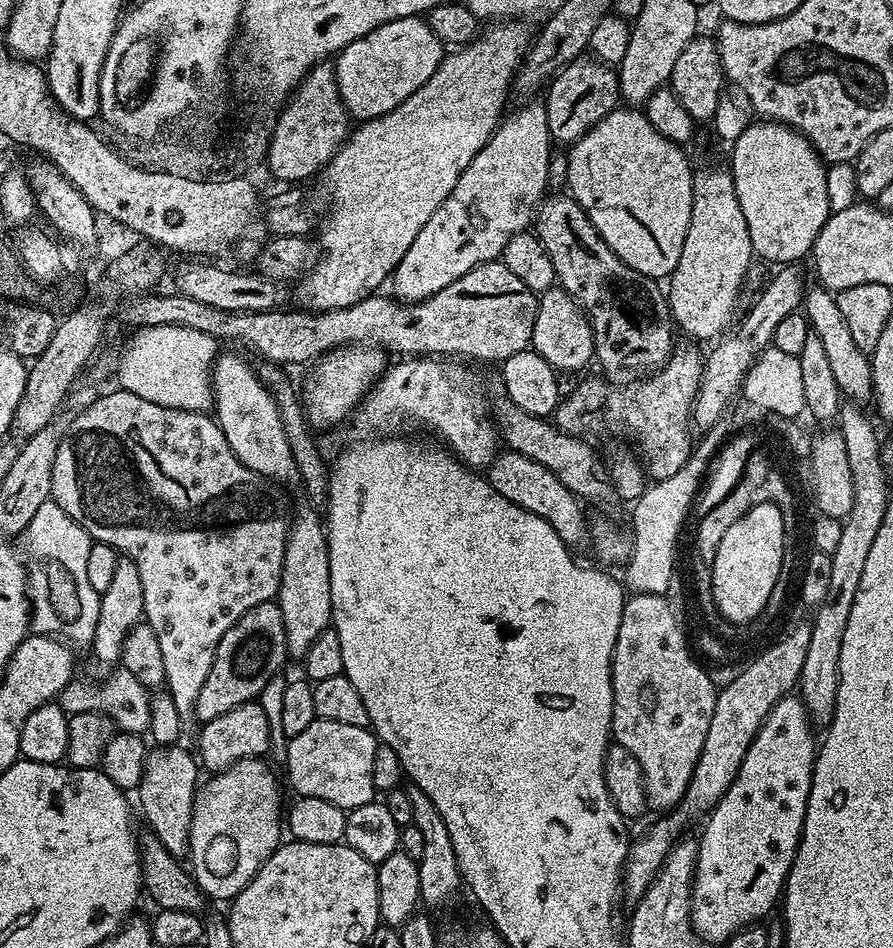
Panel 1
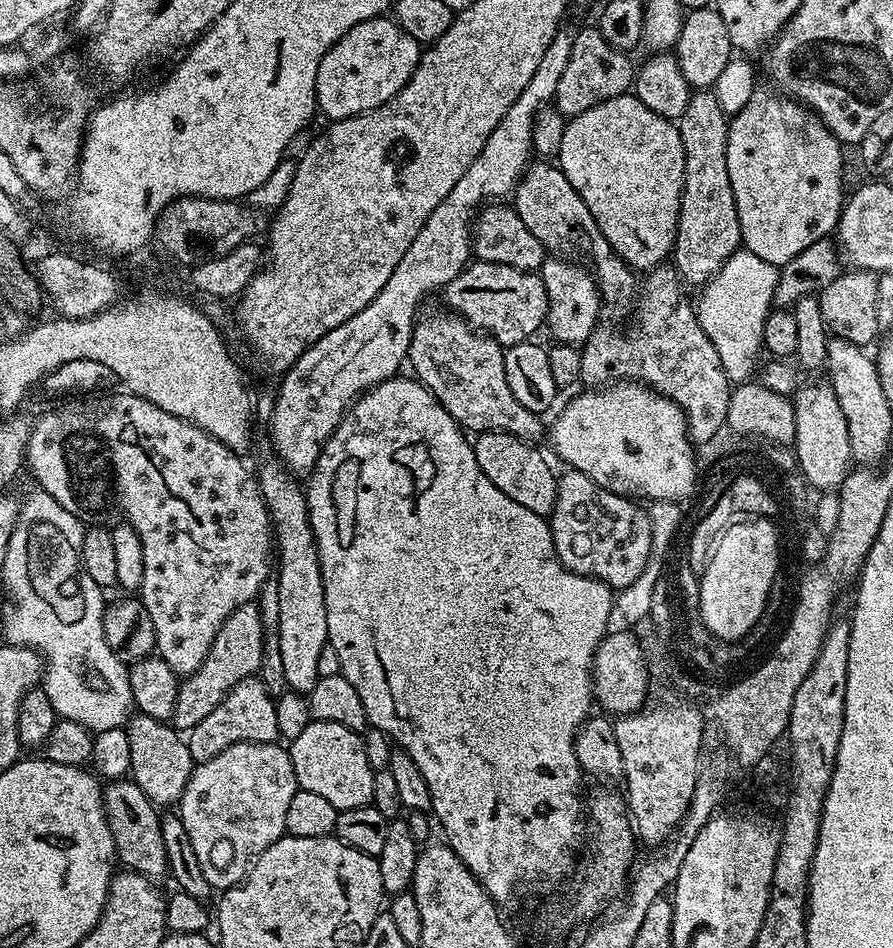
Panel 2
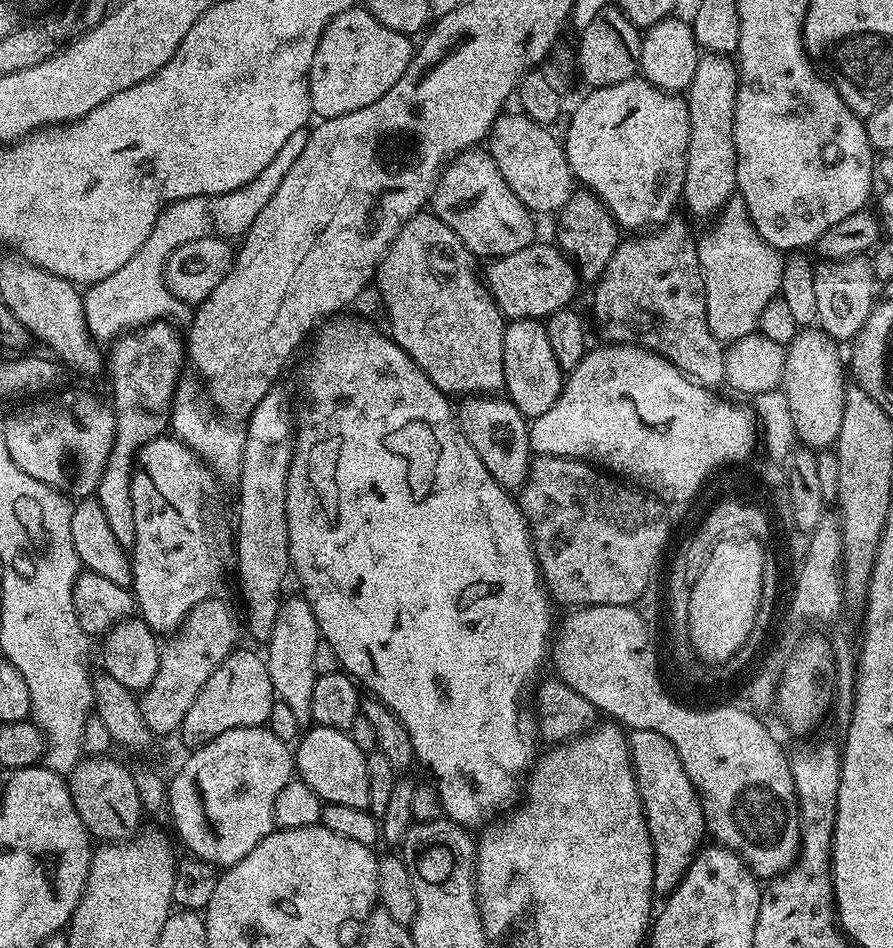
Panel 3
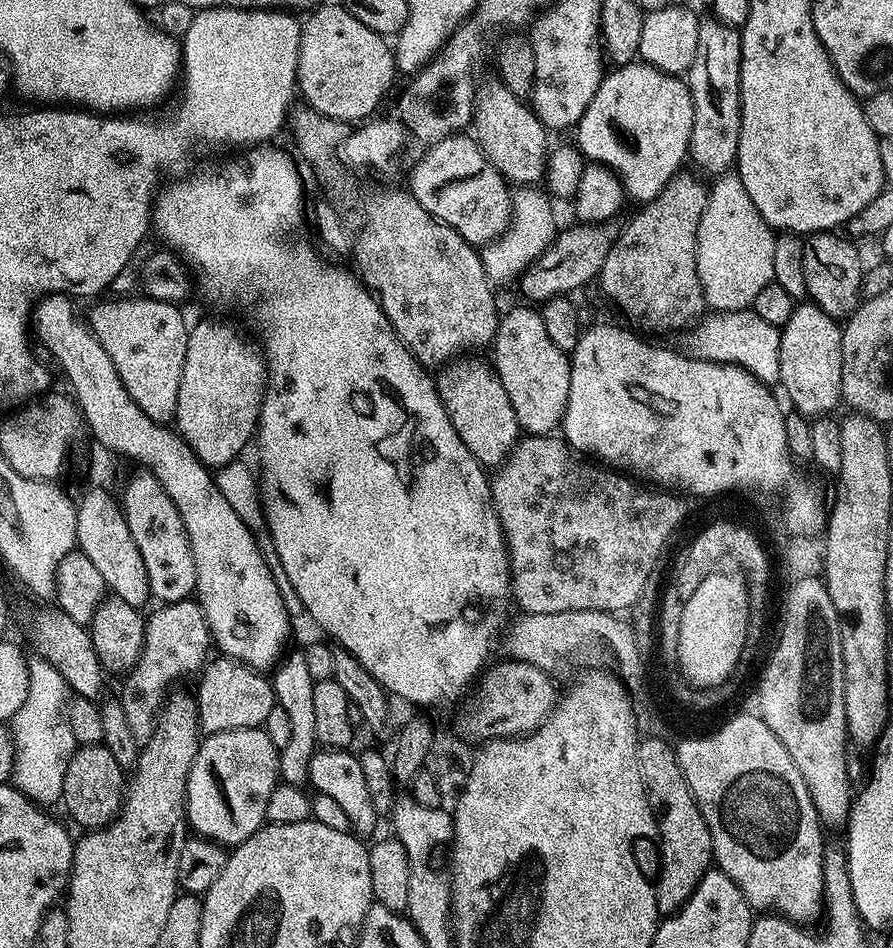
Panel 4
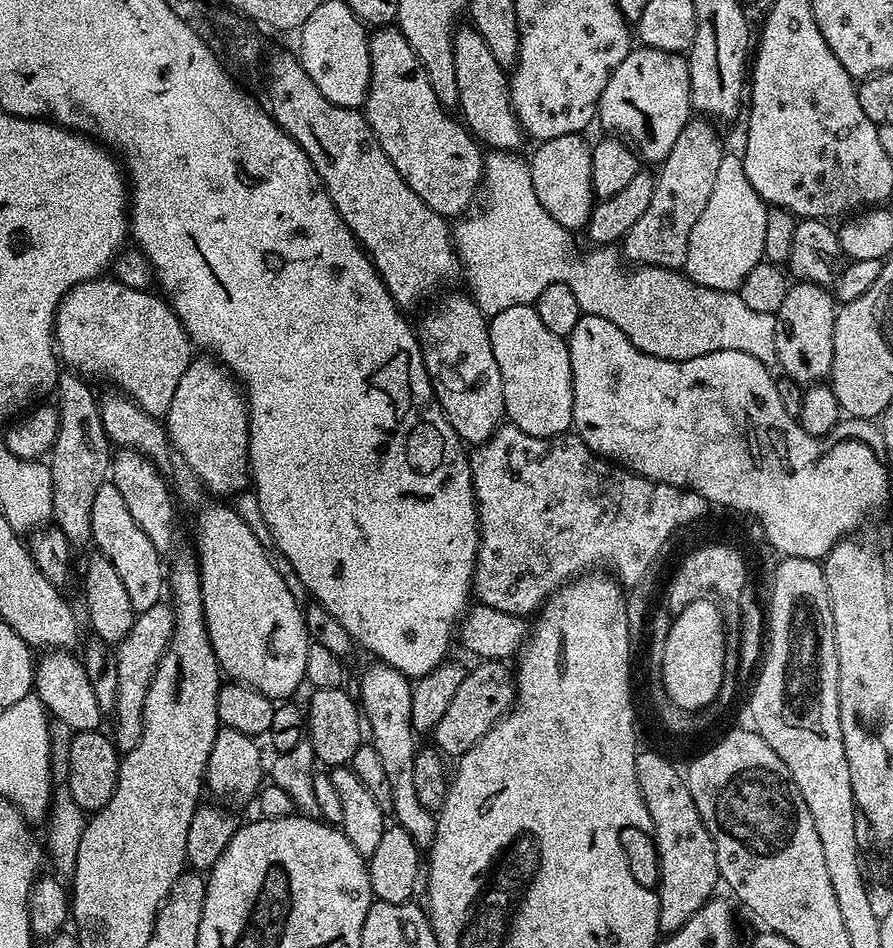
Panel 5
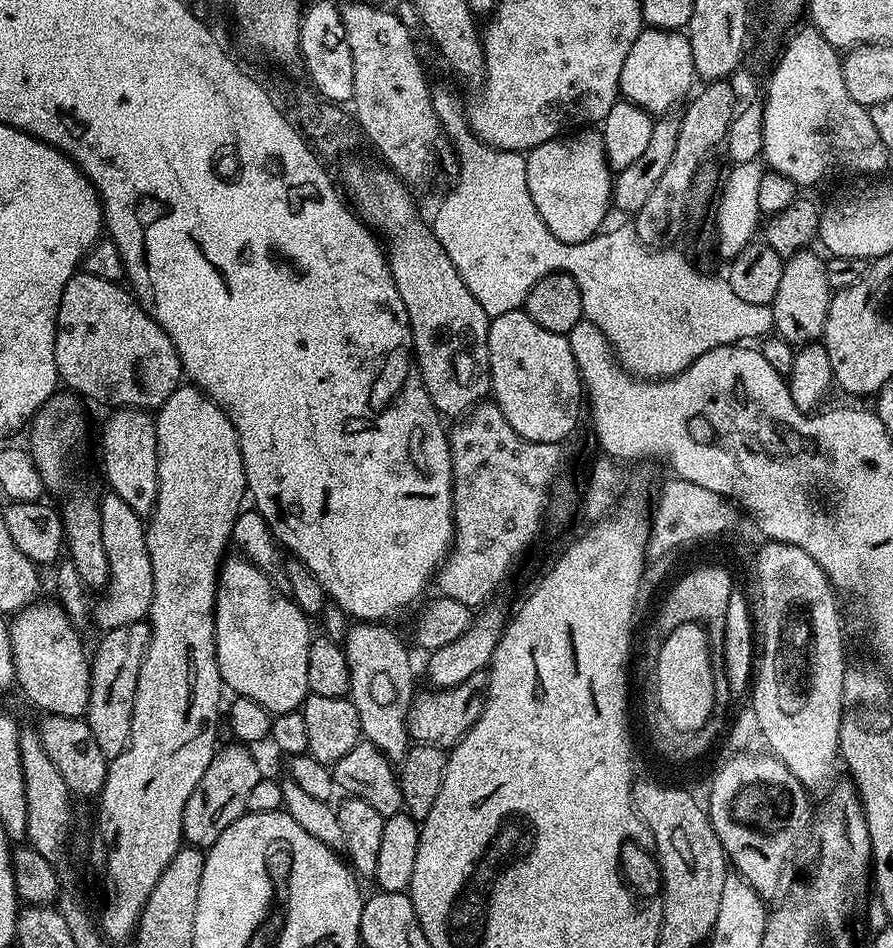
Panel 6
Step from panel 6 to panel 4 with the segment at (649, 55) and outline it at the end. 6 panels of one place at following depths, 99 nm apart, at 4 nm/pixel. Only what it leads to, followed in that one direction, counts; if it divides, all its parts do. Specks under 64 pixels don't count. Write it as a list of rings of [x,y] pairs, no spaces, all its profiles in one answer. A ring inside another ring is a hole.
[[[643,62],[625,64],[612,71],[616,72],[609,71],[603,77],[593,100],[576,124],[574,144],[580,149],[580,155],[585,161],[603,164],[615,172],[629,201],[649,202],[683,169],[680,167],[684,160],[686,164],[689,159],[688,143],[694,126],[692,91],[688,88],[687,79],[662,72]]]

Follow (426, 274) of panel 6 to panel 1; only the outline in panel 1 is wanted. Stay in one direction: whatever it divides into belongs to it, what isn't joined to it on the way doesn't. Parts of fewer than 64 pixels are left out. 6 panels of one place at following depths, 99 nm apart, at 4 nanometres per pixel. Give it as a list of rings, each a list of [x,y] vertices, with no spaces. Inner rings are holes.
[[[504,450],[497,454],[492,459],[492,463],[488,465],[486,478],[494,486],[494,490],[498,490],[498,494],[502,494],[502,498],[510,498],[510,502],[514,502],[518,506],[530,510],[530,514],[538,514],[538,518],[550,522],[550,526],[554,526],[558,538],[562,538],[564,544],[575,546],[583,538],[584,512],[580,509],[581,501],[569,488],[562,486],[562,482],[558,482],[558,478],[554,478],[554,474],[550,474],[550,470],[546,470],[546,466],[517,452]]]

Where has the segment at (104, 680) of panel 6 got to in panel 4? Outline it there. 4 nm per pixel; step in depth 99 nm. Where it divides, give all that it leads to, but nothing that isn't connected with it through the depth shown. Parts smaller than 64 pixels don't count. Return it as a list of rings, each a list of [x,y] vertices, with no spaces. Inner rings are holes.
[[[195,599],[179,600],[173,604],[161,603],[159,607],[152,617],[147,617],[143,653],[139,663],[123,677],[124,689],[118,698],[118,705],[125,711],[130,731],[139,742],[147,742],[152,737],[169,695],[168,687],[191,672],[199,673],[210,656],[208,644],[210,648],[213,643],[208,619]]]

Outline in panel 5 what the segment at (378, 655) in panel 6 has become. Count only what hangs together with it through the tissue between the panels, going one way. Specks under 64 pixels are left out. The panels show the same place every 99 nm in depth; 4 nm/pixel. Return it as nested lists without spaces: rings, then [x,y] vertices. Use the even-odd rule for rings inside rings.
[[[372,662],[372,665],[360,676],[360,696],[358,692],[358,703],[362,709],[363,719],[366,721],[366,732],[370,737],[370,743],[374,750],[378,750],[378,759],[382,761],[382,767],[386,770],[386,779],[390,782],[390,798],[392,799],[391,815],[396,816],[395,823],[421,848],[427,850],[432,847],[432,839],[436,833],[436,816],[429,808],[418,802],[418,794],[414,791],[414,758],[418,751],[418,734],[412,728],[412,705],[413,681],[402,675],[397,668],[391,668],[389,664]]]

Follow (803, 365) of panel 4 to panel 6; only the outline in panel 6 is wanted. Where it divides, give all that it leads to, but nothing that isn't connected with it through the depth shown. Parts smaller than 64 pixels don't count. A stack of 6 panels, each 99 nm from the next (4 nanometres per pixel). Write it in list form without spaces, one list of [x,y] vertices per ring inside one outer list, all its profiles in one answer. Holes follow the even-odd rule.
[[[812,250],[791,257],[784,263],[782,283],[771,302],[774,332],[779,339],[793,346],[815,345],[824,335],[828,308],[834,291],[828,284],[829,266],[823,264]]]

